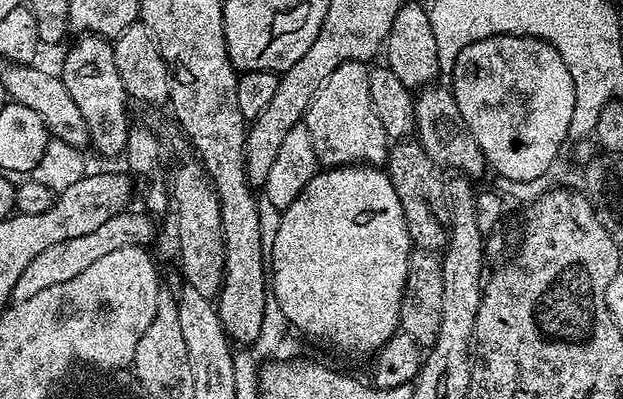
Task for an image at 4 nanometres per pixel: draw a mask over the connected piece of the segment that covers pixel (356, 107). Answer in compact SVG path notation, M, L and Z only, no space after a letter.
M363 63L339 65L305 111L303 126L311 133L311 145L322 168L381 165L389 158L391 140L371 101L369 72L370 68Z

